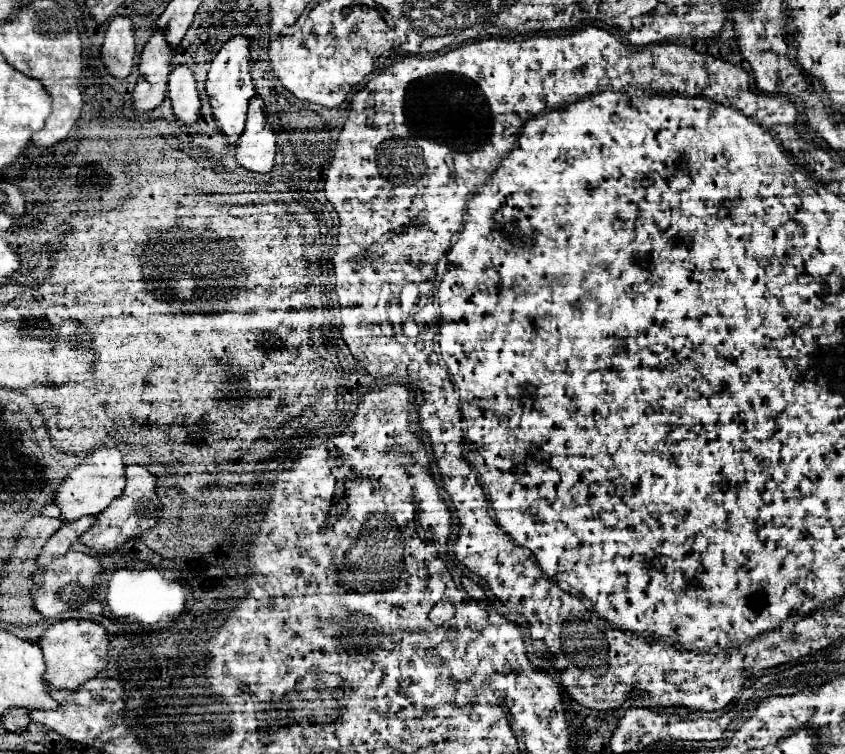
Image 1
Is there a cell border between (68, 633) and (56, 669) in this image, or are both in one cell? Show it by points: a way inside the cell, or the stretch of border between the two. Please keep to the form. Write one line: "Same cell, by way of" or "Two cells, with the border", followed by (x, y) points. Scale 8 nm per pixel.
Same cell, by way of (67, 656)

